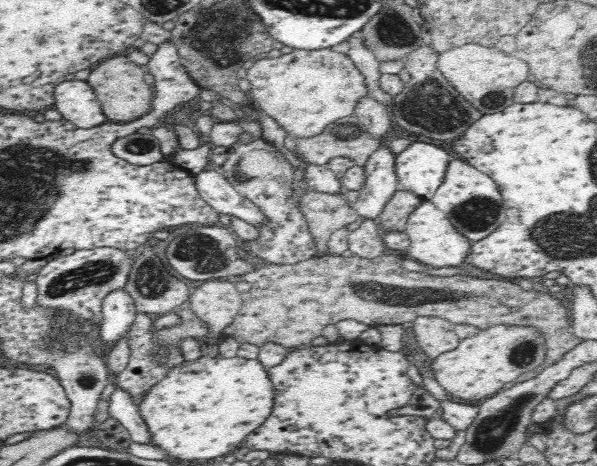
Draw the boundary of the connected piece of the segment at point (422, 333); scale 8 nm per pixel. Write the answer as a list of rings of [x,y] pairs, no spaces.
[[[421,316],[410,325],[415,332],[417,345],[425,351],[430,360],[434,360],[443,351],[451,351],[460,342],[455,332],[455,324],[448,320]]]

